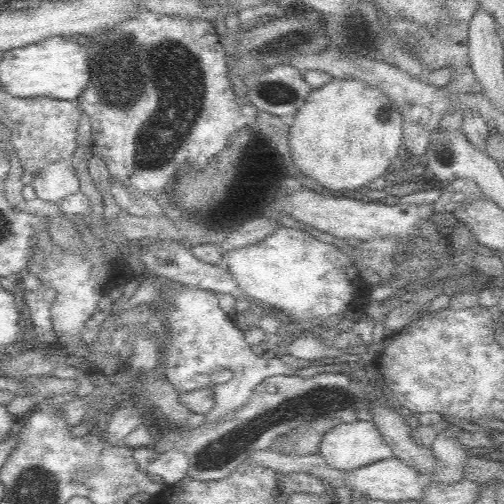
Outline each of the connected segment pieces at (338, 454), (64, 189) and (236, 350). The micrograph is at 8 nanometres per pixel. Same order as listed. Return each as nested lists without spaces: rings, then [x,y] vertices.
[[[358,418],[356,422],[342,422],[338,426],[334,426],[320,444],[318,454],[326,460],[328,466],[344,470],[344,472],[352,472],[356,468],[364,468],[368,464],[380,462],[380,460],[388,460],[394,456],[390,444],[384,440],[382,432],[376,428],[374,420],[368,418]]]
[[[62,160],[60,164],[48,166],[46,172],[34,176],[32,188],[34,188],[36,198],[40,198],[44,202],[52,202],[52,204],[58,204],[58,200],[62,200],[64,196],[80,192],[76,160],[68,160],[68,162]]]
[[[160,282],[162,298],[166,300],[164,316],[168,320],[168,336],[170,342],[166,346],[164,360],[160,362],[160,372],[170,380],[176,392],[182,396],[192,390],[200,388],[214,388],[212,376],[220,370],[232,370],[236,382],[236,392],[228,390],[226,414],[234,414],[236,410],[244,408],[250,398],[252,390],[262,384],[266,378],[272,376],[296,376],[296,368],[288,366],[282,358],[270,358],[268,354],[256,356],[250,344],[244,340],[244,334],[236,324],[232,314],[224,314],[218,306],[218,294],[210,290],[190,290],[178,284],[164,284]]]

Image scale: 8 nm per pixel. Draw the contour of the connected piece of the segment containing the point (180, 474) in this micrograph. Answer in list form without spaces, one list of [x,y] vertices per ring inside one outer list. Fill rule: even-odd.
[[[168,450],[156,456],[156,460],[148,462],[148,466],[142,468],[148,476],[160,476],[164,478],[164,484],[172,486],[176,482],[180,482],[188,472],[190,472],[190,458],[186,456],[186,452],[182,450]]]

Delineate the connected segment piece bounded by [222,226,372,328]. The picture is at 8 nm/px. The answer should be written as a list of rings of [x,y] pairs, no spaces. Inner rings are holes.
[[[280,226],[260,244],[234,250],[222,256],[222,264],[228,266],[232,278],[248,294],[250,302],[270,304],[272,310],[290,316],[296,322],[314,322],[322,328],[322,322],[336,318],[342,320],[348,304],[356,298],[370,298],[372,288],[362,280],[362,268],[356,258],[350,258],[344,250],[332,244],[314,240],[302,230]]]

